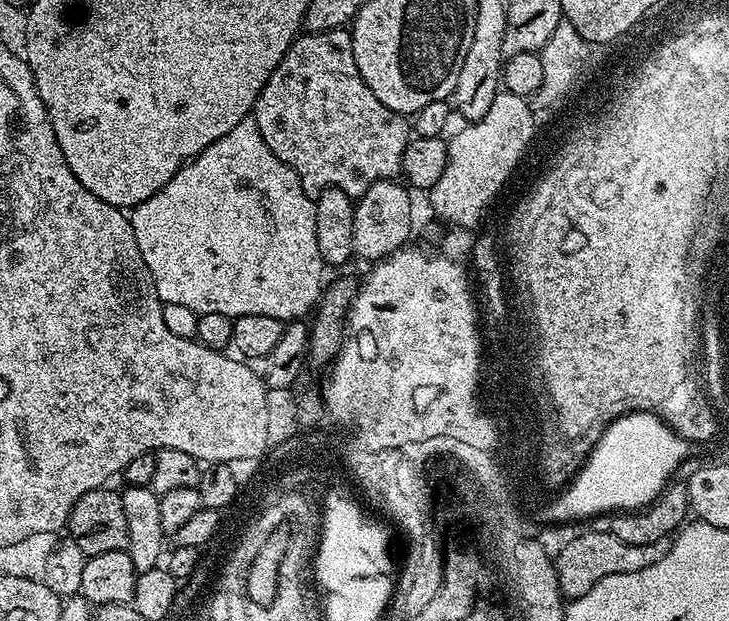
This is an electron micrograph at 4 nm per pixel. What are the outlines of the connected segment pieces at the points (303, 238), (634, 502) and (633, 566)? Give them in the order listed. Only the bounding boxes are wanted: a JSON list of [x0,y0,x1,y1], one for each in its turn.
[[130,118,326,322],[545,412,689,526],[555,530,672,598]]

